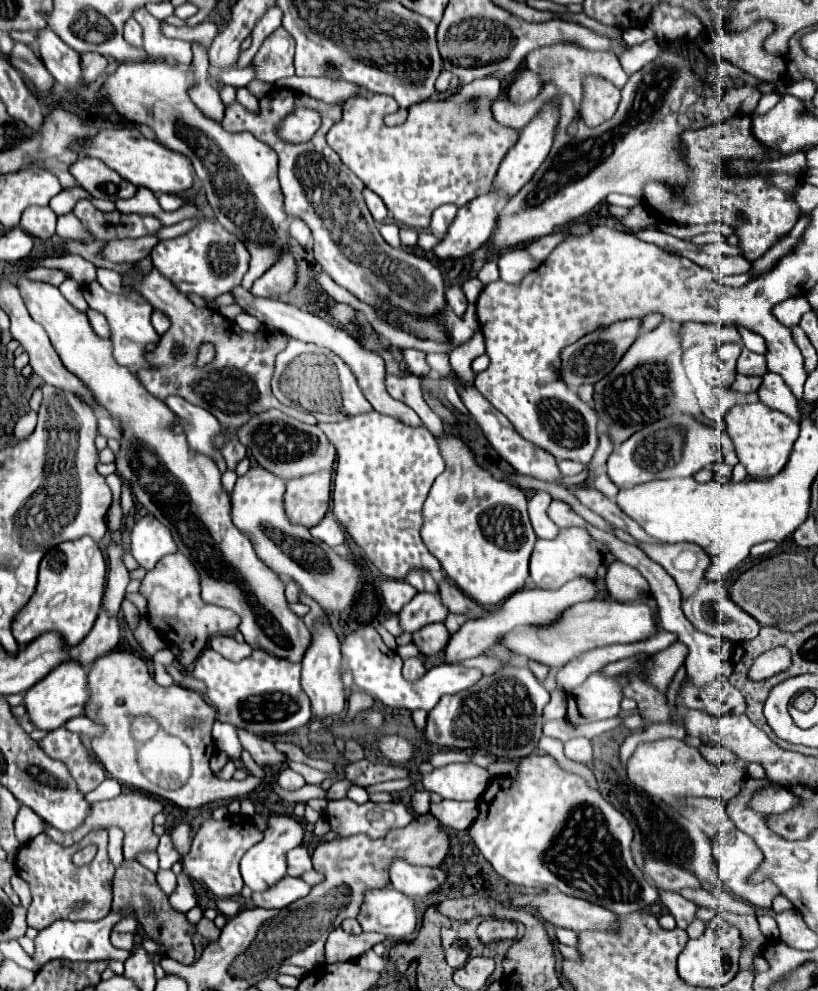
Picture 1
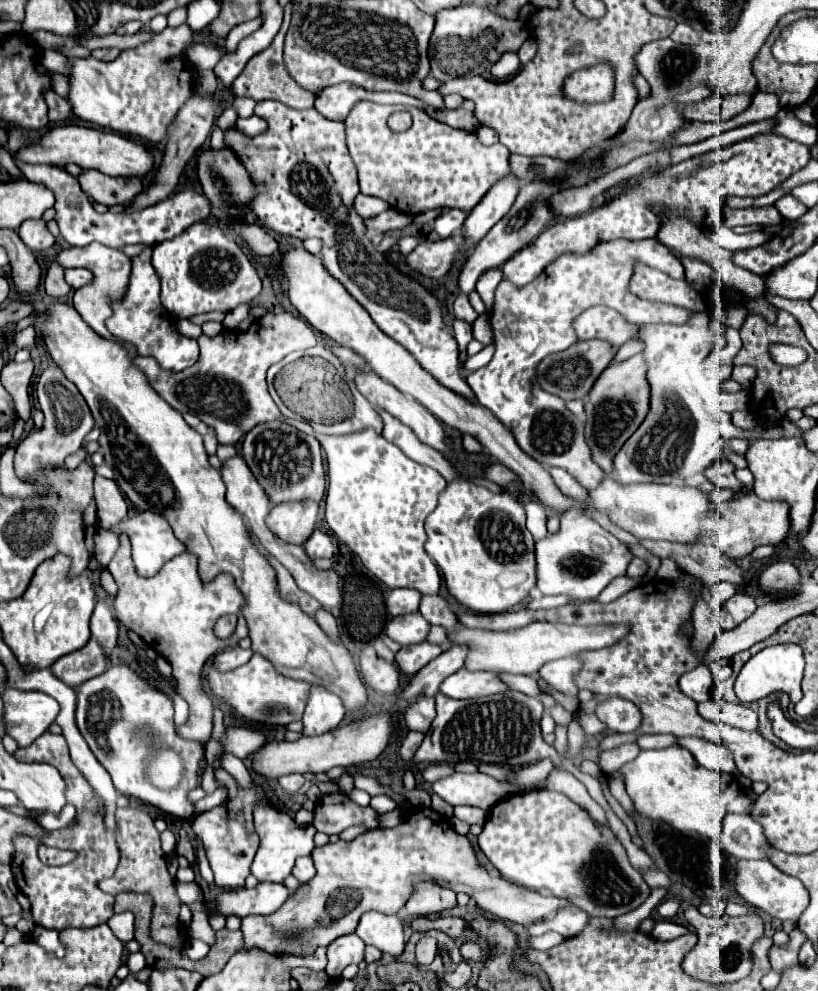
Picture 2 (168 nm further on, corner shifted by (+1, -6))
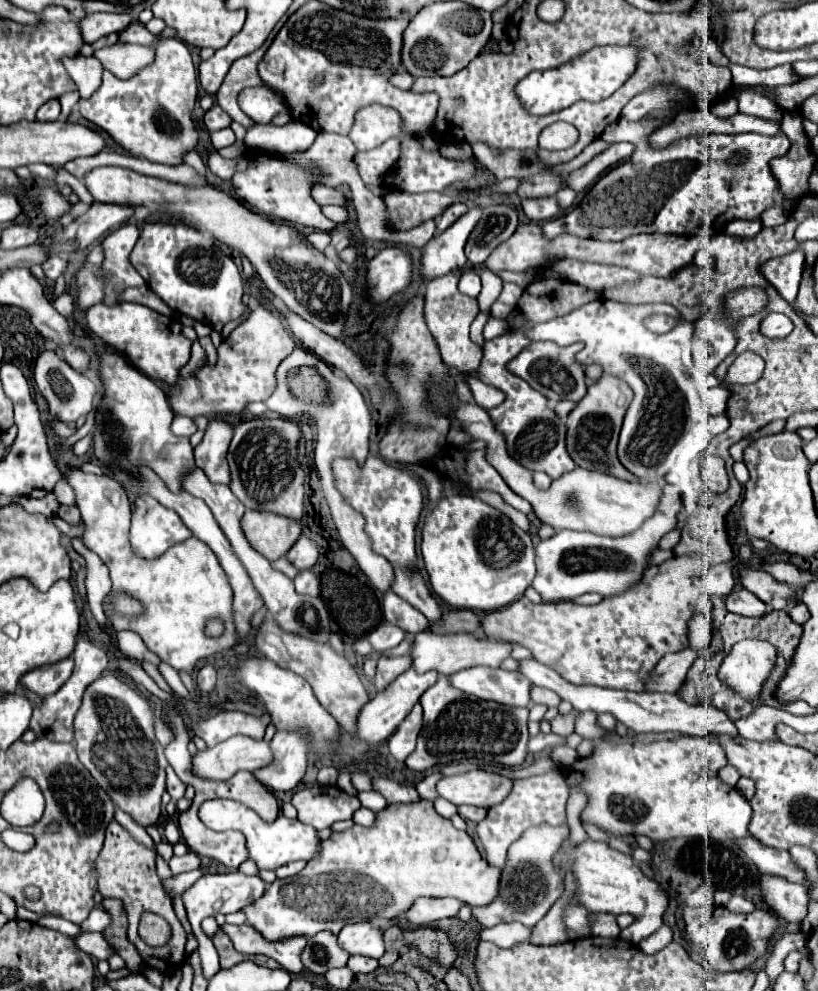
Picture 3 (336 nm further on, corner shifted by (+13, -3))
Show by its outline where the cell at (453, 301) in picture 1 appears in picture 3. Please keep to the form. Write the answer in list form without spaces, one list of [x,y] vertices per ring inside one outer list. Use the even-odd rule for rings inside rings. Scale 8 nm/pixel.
[[[473,380],[471,390],[473,390],[475,402],[477,402],[481,408],[485,408],[485,410],[491,410],[491,408],[499,406],[499,404],[505,400],[503,392],[497,392],[497,388],[491,388],[489,384],[483,384],[481,380]]]

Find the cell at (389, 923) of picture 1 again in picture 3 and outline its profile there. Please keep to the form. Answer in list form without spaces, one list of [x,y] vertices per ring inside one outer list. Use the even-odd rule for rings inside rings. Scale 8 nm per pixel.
[[[371,922],[343,926],[337,940],[339,940],[339,946],[349,952],[349,956],[381,958],[385,952],[383,934],[379,928],[371,926]]]

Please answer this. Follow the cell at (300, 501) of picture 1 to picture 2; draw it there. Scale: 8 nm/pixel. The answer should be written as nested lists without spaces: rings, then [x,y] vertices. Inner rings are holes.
[[[303,499],[295,503],[279,503],[267,517],[267,527],[287,543],[303,545],[315,531],[319,515],[319,503]]]

